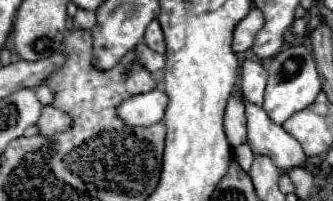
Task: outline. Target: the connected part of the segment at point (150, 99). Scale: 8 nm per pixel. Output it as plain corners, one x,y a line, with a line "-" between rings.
152,89
148,93
128,97
118,105
116,113
130,127
150,127
162,121
166,107
168,107
166,93

